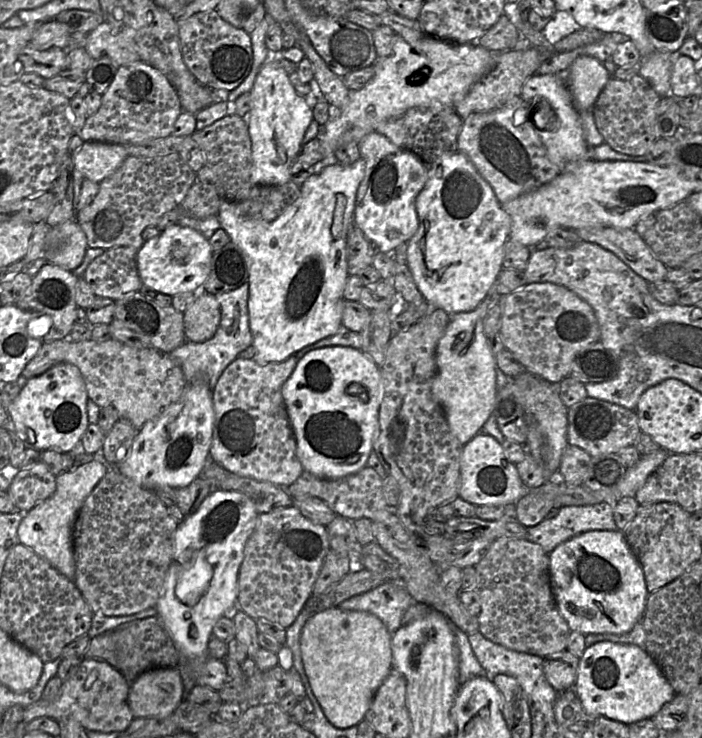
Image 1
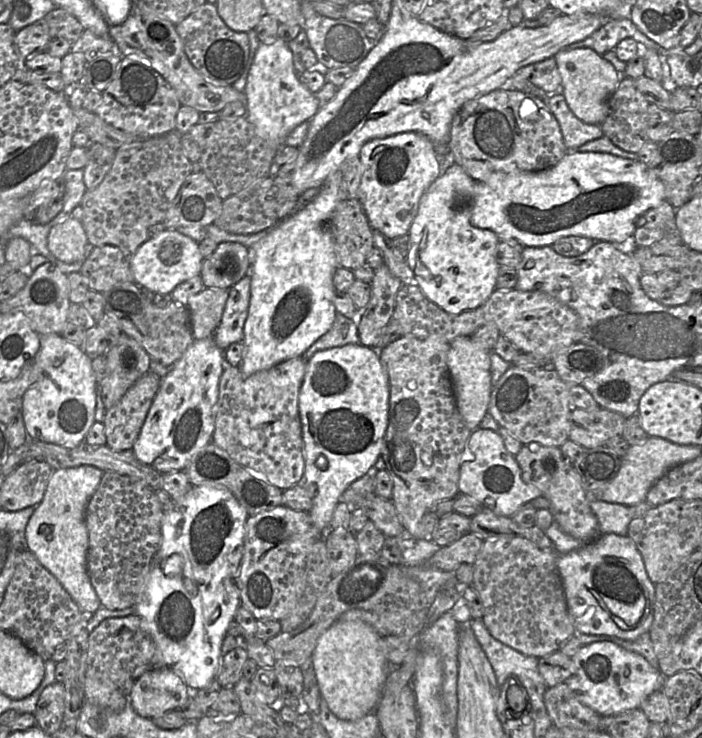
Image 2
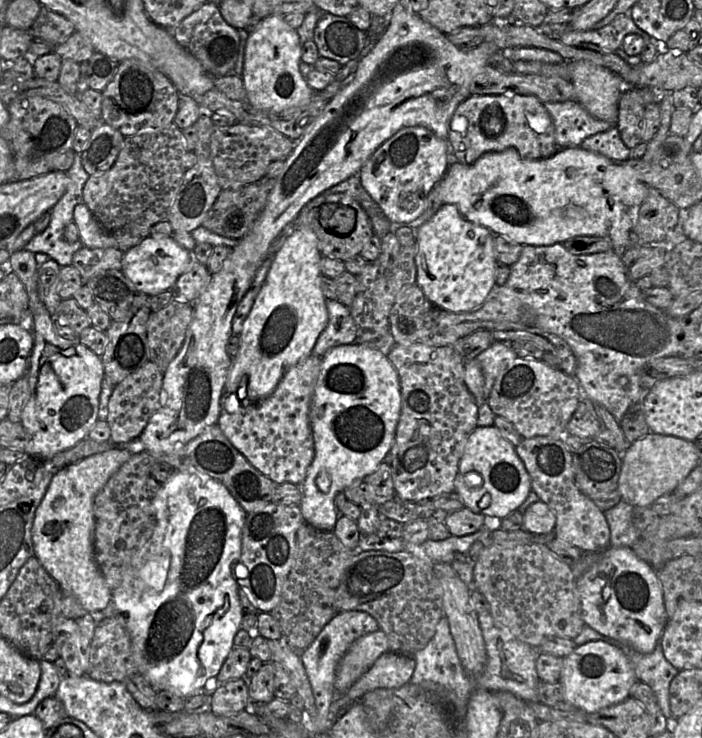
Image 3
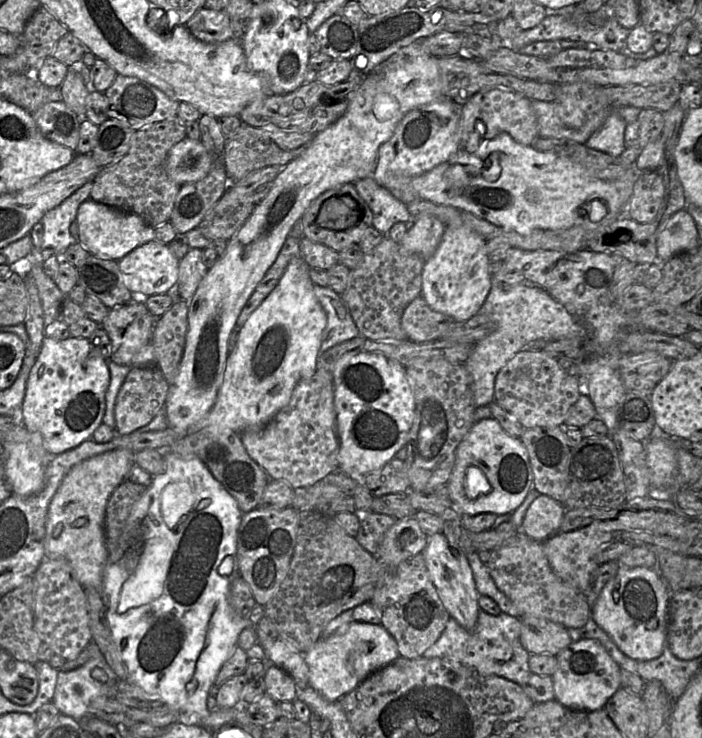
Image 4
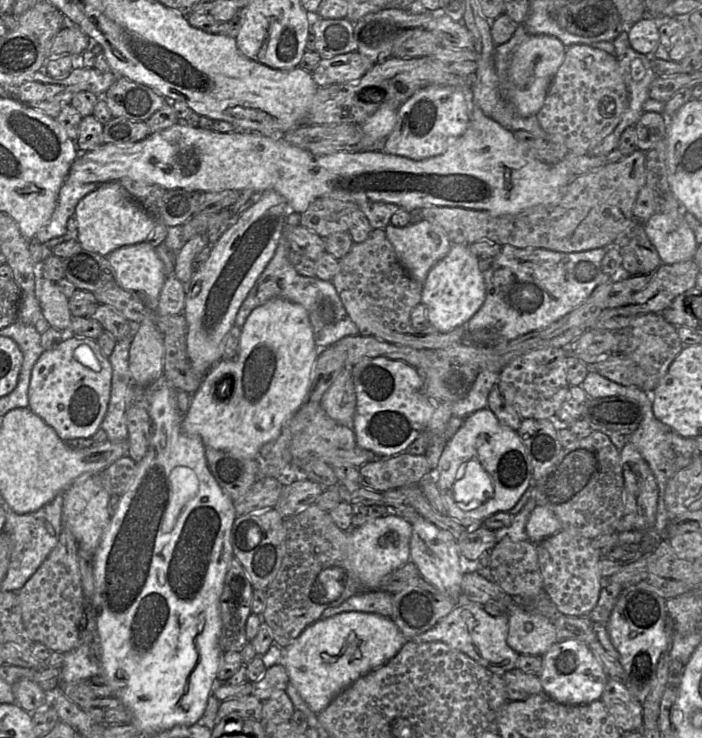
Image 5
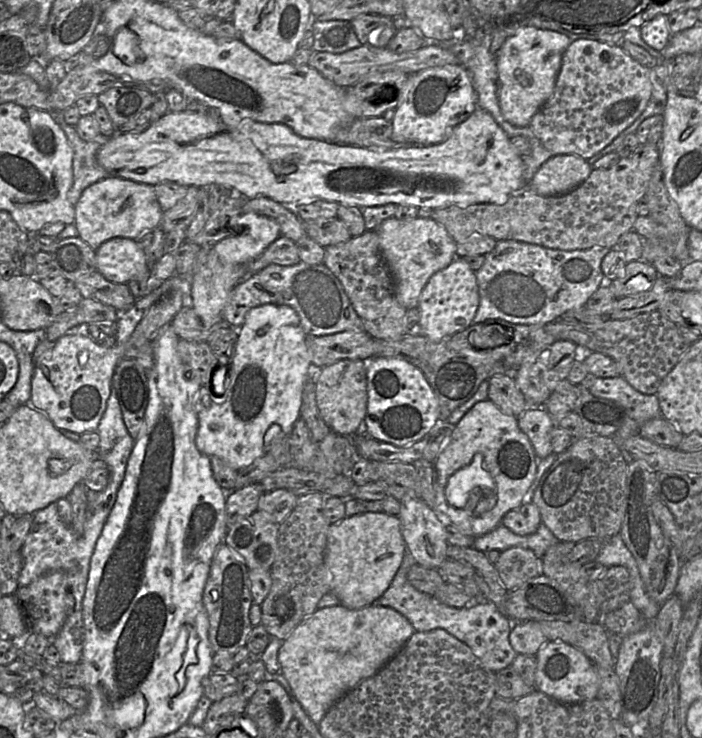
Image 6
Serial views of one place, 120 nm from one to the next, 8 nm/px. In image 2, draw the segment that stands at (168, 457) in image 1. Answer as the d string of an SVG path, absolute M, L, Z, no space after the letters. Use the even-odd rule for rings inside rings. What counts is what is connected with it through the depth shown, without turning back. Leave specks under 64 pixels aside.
M213 336L194 340L162 378L132 447L141 462L160 473L183 471L192 458L211 442L215 430L219 381L226 366L224 353Z

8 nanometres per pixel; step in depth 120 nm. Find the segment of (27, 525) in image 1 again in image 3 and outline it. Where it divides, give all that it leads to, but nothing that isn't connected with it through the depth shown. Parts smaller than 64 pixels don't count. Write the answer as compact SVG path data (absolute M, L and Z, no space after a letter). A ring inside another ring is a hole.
M125 446L84 458L57 471L36 509L32 526L34 556L57 582L63 593L74 597L88 612L101 612L112 601L112 590L94 555L94 499L132 452Z

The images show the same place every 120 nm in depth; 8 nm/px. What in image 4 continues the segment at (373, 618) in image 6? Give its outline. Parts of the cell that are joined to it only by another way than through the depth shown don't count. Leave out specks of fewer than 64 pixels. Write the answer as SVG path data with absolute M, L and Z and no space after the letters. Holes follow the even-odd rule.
M351 622L333 635L319 639L304 654L304 659L309 669L309 686L325 699L337 701L399 656L395 639L381 624Z

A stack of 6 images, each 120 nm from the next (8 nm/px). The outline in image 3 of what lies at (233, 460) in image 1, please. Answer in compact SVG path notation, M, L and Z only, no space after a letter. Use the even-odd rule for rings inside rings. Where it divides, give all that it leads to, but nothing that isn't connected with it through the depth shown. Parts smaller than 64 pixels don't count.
M309 355L305 359L301 360L298 364L288 369L283 375L281 381L275 388L275 390L266 398L250 402L244 399L241 403L241 399L235 394L227 394L223 396L222 399L222 412L218 419L218 425L223 432L223 434L227 437L227 439L232 443L232 445L249 461L249 463L254 466L258 471L260 471L263 475L268 477L270 480L274 481L277 484L282 483L292 483L292 484L303 484L303 481L306 478L307 469L312 463L315 455L315 446L314 446L314 438L313 432L310 424L310 407L312 402L312 397L314 394L314 389L316 386L316 382L320 373L322 363L322 357Z

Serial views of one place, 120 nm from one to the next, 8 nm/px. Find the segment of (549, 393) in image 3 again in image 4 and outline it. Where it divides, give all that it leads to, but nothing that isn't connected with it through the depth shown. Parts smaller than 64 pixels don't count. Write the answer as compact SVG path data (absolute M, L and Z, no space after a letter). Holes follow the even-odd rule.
M523 349L497 374L494 402L509 412L525 429L563 427L570 408L581 393L578 377L567 374L556 358L544 351Z

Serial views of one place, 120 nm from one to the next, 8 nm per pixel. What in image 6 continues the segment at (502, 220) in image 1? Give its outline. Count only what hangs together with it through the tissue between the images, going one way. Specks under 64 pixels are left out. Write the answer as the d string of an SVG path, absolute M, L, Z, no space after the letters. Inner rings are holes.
M460 257L433 274L424 286L418 308L420 310L421 336L430 341L446 340L471 325L479 307L479 288L475 271Z

